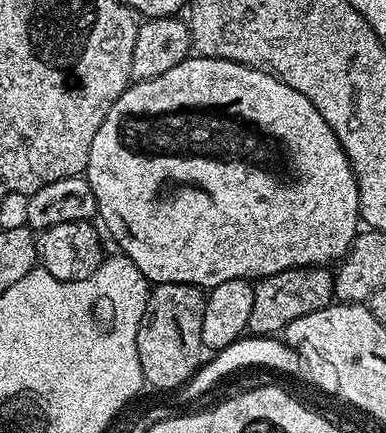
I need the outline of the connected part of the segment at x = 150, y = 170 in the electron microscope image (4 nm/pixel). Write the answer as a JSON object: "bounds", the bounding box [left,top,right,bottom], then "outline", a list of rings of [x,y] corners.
{"bounds":[85,56,361,288],"outline":[[[188,56],[181,64],[177,64],[177,68],[169,68],[169,72],[161,72],[161,76],[157,76],[153,80],[135,82],[128,86],[127,91],[117,100],[117,104],[113,104],[113,108],[109,108],[109,116],[105,116],[105,124],[101,124],[101,128],[97,128],[97,136],[93,136],[93,148],[89,148],[89,164],[85,171],[85,177],[88,184],[93,188],[98,221],[103,221],[103,226],[111,233],[112,240],[123,249],[120,251],[143,273],[143,277],[151,284],[180,282],[190,286],[210,288],[217,284],[225,284],[225,280],[233,280],[234,278],[258,280],[277,272],[296,270],[298,266],[335,264],[347,257],[348,252],[351,251],[351,245],[355,243],[355,235],[360,233],[361,230],[359,182],[355,179],[351,161],[347,159],[347,153],[341,148],[337,136],[333,136],[329,124],[325,124],[325,116],[321,116],[321,112],[317,112],[317,108],[313,108],[313,104],[309,100],[305,100],[305,96],[301,96],[301,92],[289,88],[289,84],[285,84],[275,75],[267,74],[264,70],[255,70],[245,64],[237,64],[233,60]]]}

